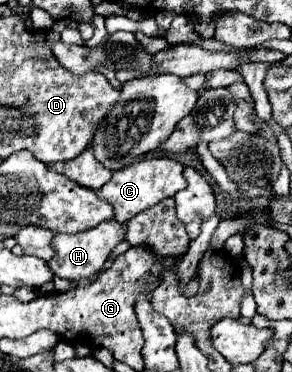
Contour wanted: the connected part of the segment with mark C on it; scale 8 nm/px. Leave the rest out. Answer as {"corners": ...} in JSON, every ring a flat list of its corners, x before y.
{"corners":[[149,157,131,163,131,167,125,167,123,171,115,171,113,177,99,189,97,195,115,207,117,223,127,223,131,217,157,205,161,199,173,197,177,191,185,187,187,183,183,179,183,165,179,161,171,157]]}

